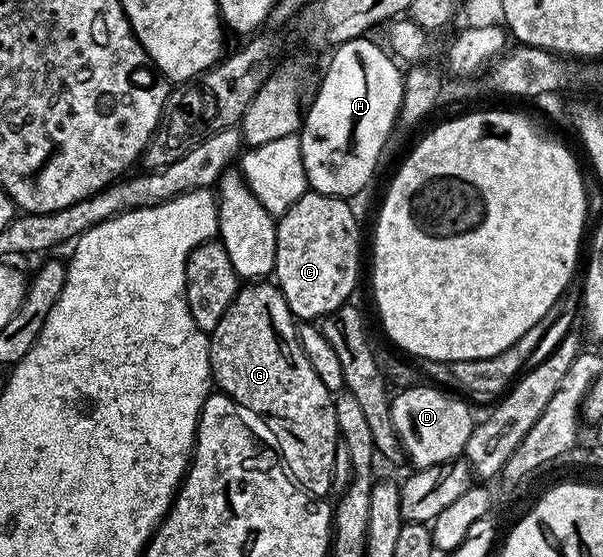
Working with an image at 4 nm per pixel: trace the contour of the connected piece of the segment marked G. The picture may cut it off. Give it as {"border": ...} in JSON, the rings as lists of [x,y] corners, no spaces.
{"border":[[[249,282],[244,286],[238,287],[237,297],[231,302],[231,306],[227,306],[227,314],[223,314],[223,318],[219,318],[219,326],[215,326],[215,330],[209,338],[209,365],[213,371],[211,380],[220,391],[226,396],[231,397],[235,402],[239,402],[241,406],[247,406],[249,412],[260,420],[265,430],[275,435],[274,447],[281,457],[281,463],[285,465],[290,476],[314,498],[325,498],[333,492],[333,467],[335,466],[335,446],[339,443],[339,433],[337,431],[337,419],[335,418],[335,396],[334,393],[327,390],[327,386],[323,386],[323,382],[319,382],[315,370],[311,370],[311,362],[307,362],[307,354],[303,354],[303,346],[297,337],[298,321],[291,314],[291,310],[287,306],[287,302],[283,298],[280,288],[273,282]]]}

